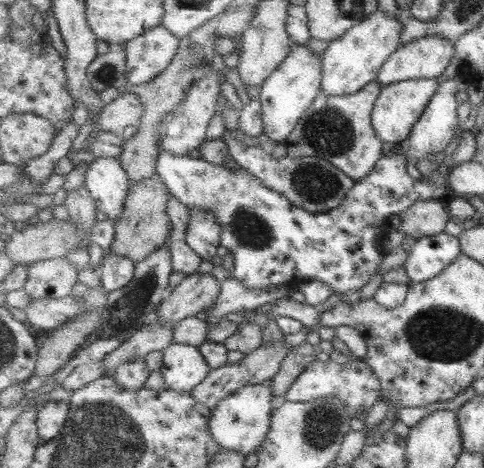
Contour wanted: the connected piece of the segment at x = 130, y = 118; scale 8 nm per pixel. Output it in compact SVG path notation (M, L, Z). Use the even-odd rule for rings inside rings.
M132 92L120 95L110 102L100 115L101 129L121 135L130 125L139 126L146 108L141 97Z

